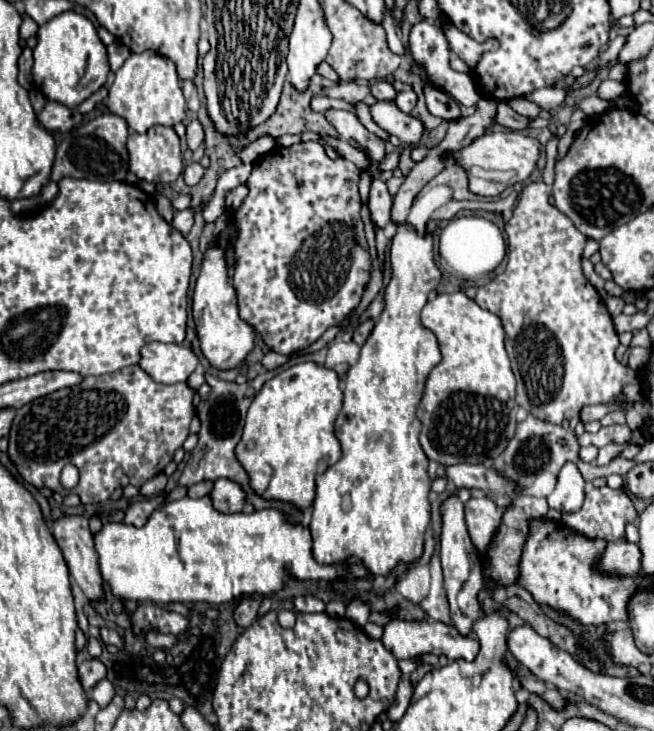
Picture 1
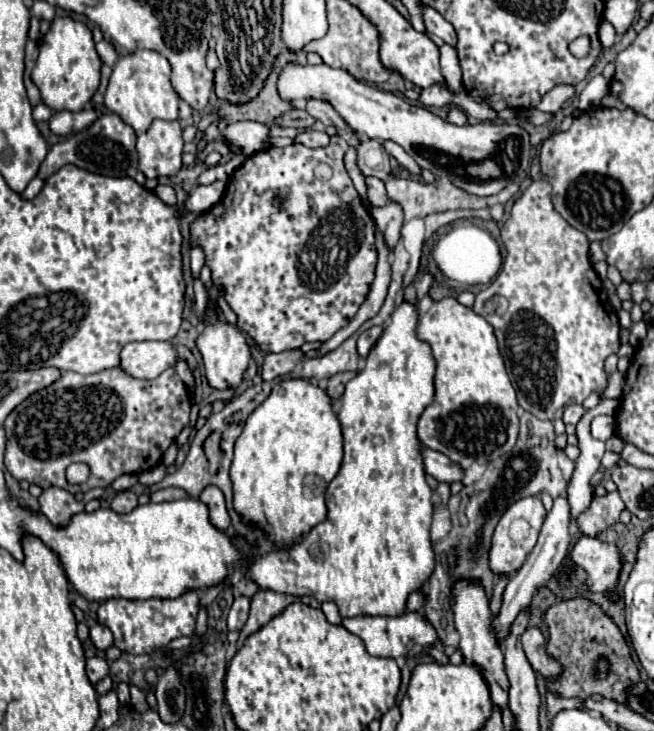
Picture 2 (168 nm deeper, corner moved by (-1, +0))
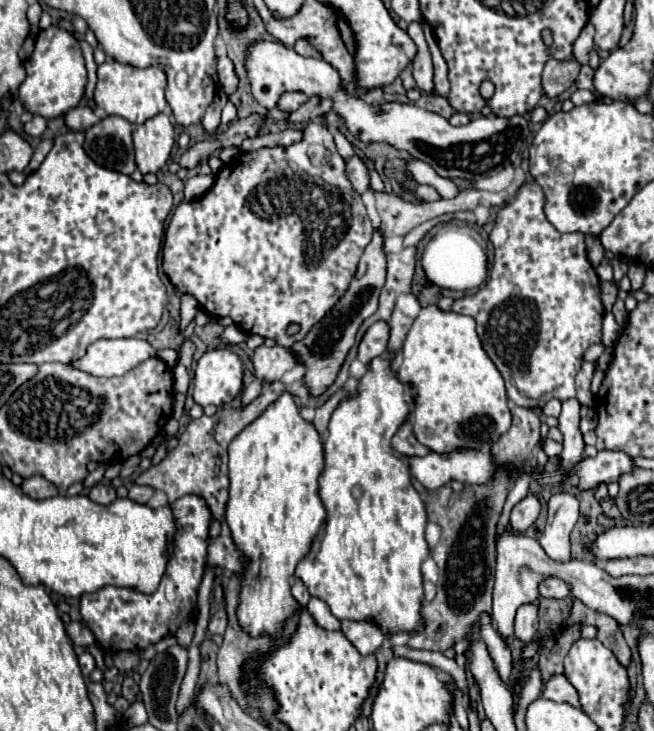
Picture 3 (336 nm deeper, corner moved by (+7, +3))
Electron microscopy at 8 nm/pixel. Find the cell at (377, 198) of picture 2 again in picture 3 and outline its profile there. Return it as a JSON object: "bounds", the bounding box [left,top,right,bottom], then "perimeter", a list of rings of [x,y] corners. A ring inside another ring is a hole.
{"bounds":[346,157,370,193],"perimeter":[[[352,157],[348,163],[346,163],[346,175],[352,183],[352,187],[358,191],[358,193],[364,193],[370,189],[370,181],[368,181],[368,169],[364,165],[364,161],[360,157]]]}

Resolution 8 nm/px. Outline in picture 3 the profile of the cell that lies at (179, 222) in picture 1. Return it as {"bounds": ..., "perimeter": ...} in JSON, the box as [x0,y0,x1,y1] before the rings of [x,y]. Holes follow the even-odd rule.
{"bounds":[184,175,214,201],"perimeter":[[[196,175],[196,177],[190,177],[184,185],[184,199],[186,201],[192,201],[192,199],[198,199],[202,197],[214,183],[214,175]]]}

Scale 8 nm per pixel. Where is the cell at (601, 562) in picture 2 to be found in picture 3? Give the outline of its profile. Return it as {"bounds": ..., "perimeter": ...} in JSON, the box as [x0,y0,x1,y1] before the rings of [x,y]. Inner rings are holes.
{"bounds":[540,577,572,599],"perimeter":[[[550,577],[550,579],[546,579],[544,583],[540,583],[540,595],[542,595],[542,597],[562,599],[562,597],[570,597],[570,595],[572,595],[572,587],[570,587],[566,581],[562,581],[562,579]]]}

